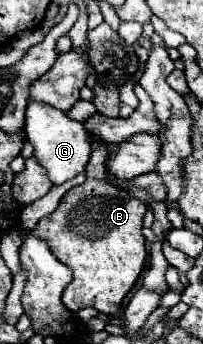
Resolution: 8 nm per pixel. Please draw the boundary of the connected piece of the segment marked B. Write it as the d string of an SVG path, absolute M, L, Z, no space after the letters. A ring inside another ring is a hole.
M86 178L84 184L68 190L58 208L36 224L54 256L74 270L74 278L62 294L62 302L70 312L92 306L102 314L116 314L124 296L132 290L146 262L146 238L142 234L142 218L146 204L118 190L106 180ZM80 232L100 234L98 238L82 236Z

